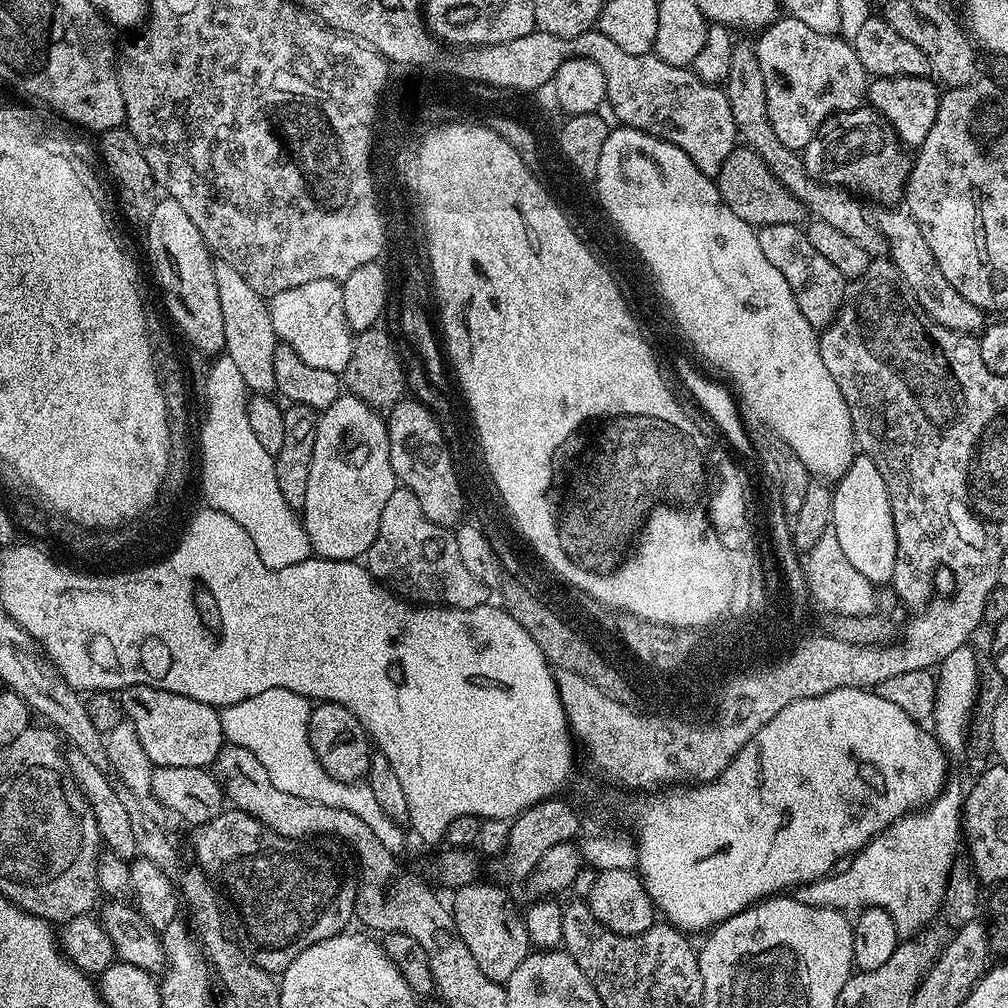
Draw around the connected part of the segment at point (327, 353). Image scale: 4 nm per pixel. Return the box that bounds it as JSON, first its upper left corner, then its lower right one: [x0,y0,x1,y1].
[268,281,354,374]

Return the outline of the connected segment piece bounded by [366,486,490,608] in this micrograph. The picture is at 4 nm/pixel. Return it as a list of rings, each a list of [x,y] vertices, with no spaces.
[[[398,486],[382,510],[378,534],[366,554],[371,576],[397,596],[420,606],[473,608],[489,603],[490,590],[466,566],[458,555],[458,542],[449,529],[438,526],[422,514],[422,505],[408,488]]]

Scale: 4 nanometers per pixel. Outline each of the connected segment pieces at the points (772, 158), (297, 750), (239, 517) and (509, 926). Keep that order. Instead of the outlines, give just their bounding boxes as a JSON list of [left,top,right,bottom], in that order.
[[722,39,886,258],[219,688,405,854],[200,354,313,572],[451,883,530,982]]

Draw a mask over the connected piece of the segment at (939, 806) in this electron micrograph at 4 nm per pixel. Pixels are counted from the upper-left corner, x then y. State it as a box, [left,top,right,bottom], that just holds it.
[794,778,965,937]

